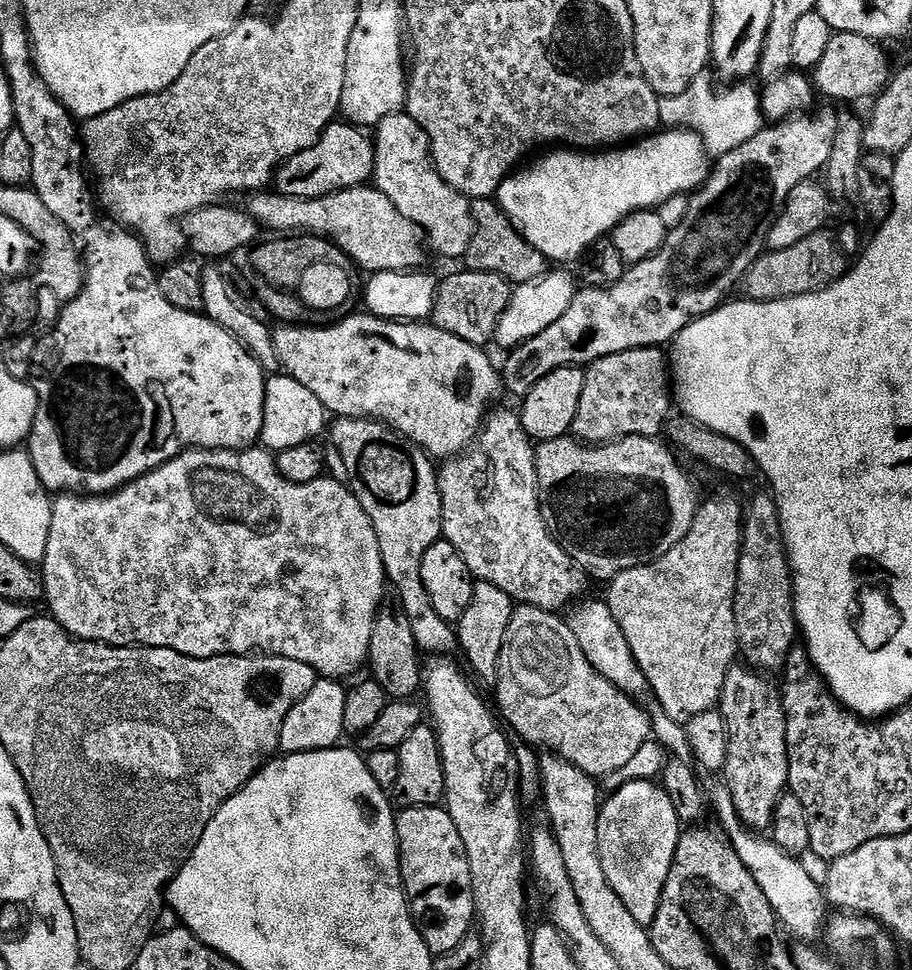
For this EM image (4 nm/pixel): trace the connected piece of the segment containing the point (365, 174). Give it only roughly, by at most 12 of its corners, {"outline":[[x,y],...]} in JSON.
{"outline":[[333,122],[276,170],[275,191],[322,198],[363,188],[376,149]]}

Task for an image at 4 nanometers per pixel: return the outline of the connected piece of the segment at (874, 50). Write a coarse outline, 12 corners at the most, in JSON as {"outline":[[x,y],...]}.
{"outline":[[838,32],[811,73],[832,100],[880,95],[894,71],[881,45]]}

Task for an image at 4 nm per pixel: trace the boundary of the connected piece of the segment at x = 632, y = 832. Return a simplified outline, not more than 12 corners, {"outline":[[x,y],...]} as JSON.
{"outline":[[659,783],[601,803],[606,882],[654,922],[681,831]]}

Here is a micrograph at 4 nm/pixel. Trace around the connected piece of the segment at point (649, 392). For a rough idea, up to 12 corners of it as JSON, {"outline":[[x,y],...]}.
{"outline":[[635,348],[587,365],[571,435],[659,437],[670,364]]}

